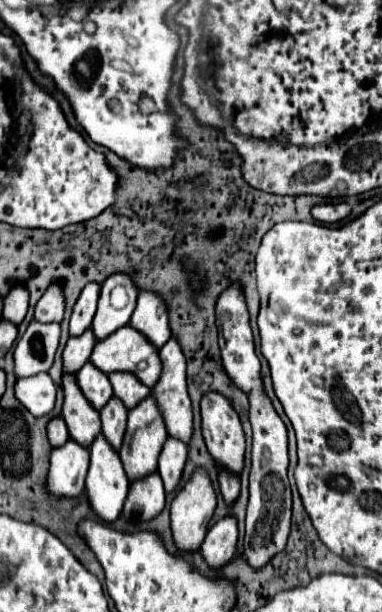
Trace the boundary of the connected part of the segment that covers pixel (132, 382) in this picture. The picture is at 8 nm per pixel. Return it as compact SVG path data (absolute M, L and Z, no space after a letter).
M111 374L109 382L113 386L113 396L119 398L127 410L133 410L149 396L149 388L141 386L137 378L129 378L129 374Z

